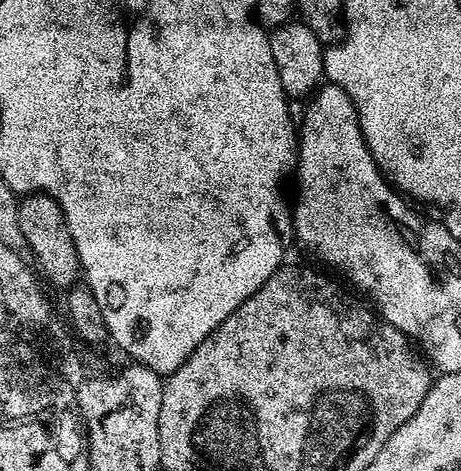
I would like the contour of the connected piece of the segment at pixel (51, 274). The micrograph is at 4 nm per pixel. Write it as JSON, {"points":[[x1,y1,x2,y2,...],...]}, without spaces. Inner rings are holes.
{"points":[[47,193,21,196,18,201,18,225,22,227,27,252,36,256,35,268,45,282,48,280,54,288,67,291,81,280,78,247,74,247,74,235,70,235,66,215,62,215,62,207,58,207,56,200]]}

